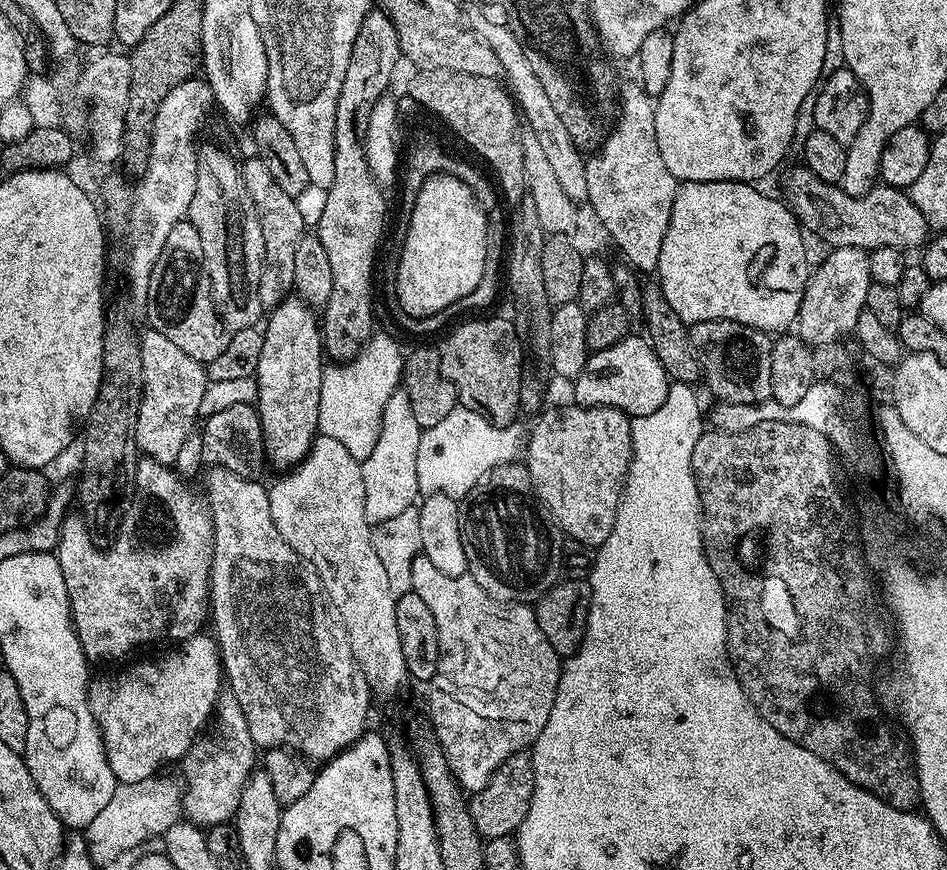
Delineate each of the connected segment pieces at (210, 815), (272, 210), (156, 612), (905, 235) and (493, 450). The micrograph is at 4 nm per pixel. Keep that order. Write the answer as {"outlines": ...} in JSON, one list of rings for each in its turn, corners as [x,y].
{"outlines":[[[[230,690],[221,691],[208,727],[190,746],[182,767],[183,815],[201,826],[229,823],[240,806],[246,782],[258,768],[258,749],[250,738],[246,714],[242,714],[242,706]]],[[[259,158],[243,161],[240,173],[242,182],[246,182],[246,194],[250,194],[250,202],[254,202],[254,210],[258,214],[258,222],[262,226],[262,246],[264,247],[264,265],[262,278],[258,282],[258,298],[266,310],[271,310],[289,295],[294,280],[294,254],[297,252],[298,242],[306,234],[306,227],[301,212],[296,205],[296,197],[286,194],[274,177],[266,162]]],[[[152,458],[138,460],[134,479],[136,493],[120,524],[120,537],[109,548],[99,548],[92,541],[83,515],[69,514],[60,524],[60,543],[56,545],[54,554],[62,566],[62,578],[66,578],[72,626],[89,661],[116,660],[155,640],[185,640],[197,635],[209,619],[214,550],[212,509],[203,495],[195,496],[184,485],[187,483],[183,479],[176,478],[173,484],[168,484],[172,476],[173,469],[167,464],[157,464]]],[[[797,166],[784,180],[782,199],[788,205],[789,210],[796,215],[801,229],[808,234],[813,232],[818,239],[825,240],[829,249],[850,246],[871,250],[890,246],[901,250],[909,250],[908,248],[920,250],[923,249],[930,236],[928,219],[922,214],[922,210],[918,210],[918,206],[914,206],[914,202],[908,197],[907,191],[898,188],[877,186],[865,196],[851,196],[835,184],[822,182],[822,178],[818,178],[818,174],[814,174],[809,168]]],[[[457,407],[438,422],[420,433],[418,442],[418,486],[424,496],[441,492],[457,498],[467,497],[485,476],[503,464],[521,459],[526,448],[526,432],[519,423],[508,428],[494,426],[482,414]]]]}

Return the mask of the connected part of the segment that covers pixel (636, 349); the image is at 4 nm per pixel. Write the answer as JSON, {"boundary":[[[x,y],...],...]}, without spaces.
{"boundary":[[[629,338],[610,346],[606,350],[592,352],[589,355],[582,374],[574,382],[574,388],[576,388],[575,403],[581,408],[617,408],[625,412],[630,418],[639,418],[654,414],[666,402],[669,387],[670,381],[666,370],[662,366],[662,362],[658,362],[652,345],[644,338],[640,338],[640,340]]]}

